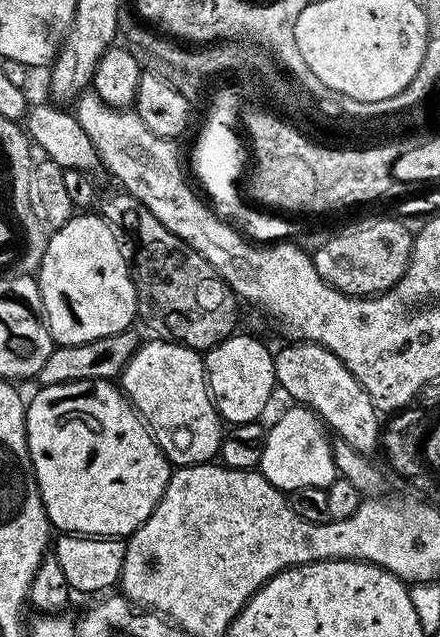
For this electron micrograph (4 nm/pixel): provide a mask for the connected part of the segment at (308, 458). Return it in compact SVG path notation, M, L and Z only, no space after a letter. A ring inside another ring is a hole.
M310 407L287 409L267 431L265 455L259 469L269 484L284 491L301 487L326 489L336 479L335 464L331 454L331 437L318 413Z

